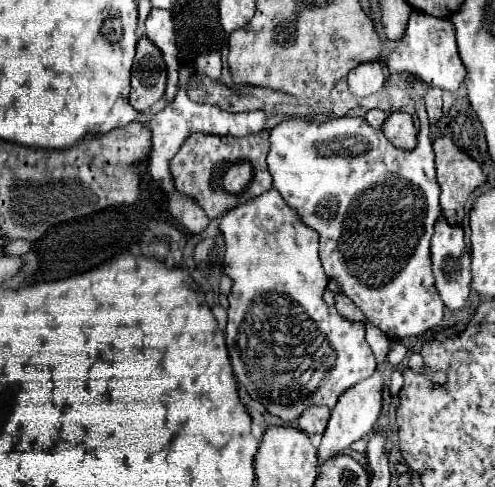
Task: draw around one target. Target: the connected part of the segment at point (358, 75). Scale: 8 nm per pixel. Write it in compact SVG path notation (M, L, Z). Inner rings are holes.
M366 62L354 68L348 74L350 90L356 96L370 96L380 90L380 84L384 82L384 74L380 70L380 62Z

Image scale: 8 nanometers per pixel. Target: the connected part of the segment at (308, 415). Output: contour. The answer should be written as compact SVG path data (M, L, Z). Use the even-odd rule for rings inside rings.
M312 406L312 408L306 408L302 412L302 416L298 418L298 426L306 434L314 434L314 432L322 434L324 428L326 428L328 416L330 416L330 408L326 408L326 406Z

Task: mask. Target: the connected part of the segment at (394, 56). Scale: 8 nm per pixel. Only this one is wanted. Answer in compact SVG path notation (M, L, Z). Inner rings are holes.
M412 10L408 24L406 24L406 34L402 38L402 44L388 56L388 68L390 72L410 72L418 78L422 78L426 84L434 84L444 90L458 90L460 82L466 76L464 64L458 56L456 48L456 30L450 18L436 18L432 14Z

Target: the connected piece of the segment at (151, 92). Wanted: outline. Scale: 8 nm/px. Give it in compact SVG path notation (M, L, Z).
M142 36L132 66L130 104L134 104L134 108L140 112L150 110L150 106L164 96L166 80L168 72L162 52L156 48L154 42L150 42L148 36Z

